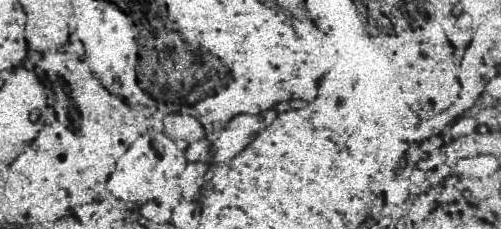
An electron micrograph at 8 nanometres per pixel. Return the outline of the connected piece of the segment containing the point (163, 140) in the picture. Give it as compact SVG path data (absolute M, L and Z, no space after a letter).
M143 133L119 157L115 171L109 175L107 191L121 201L145 203L149 199L159 199L165 185L177 179L185 171L185 165L187 165L185 155L175 147L175 143L165 133L151 133L151 135Z

